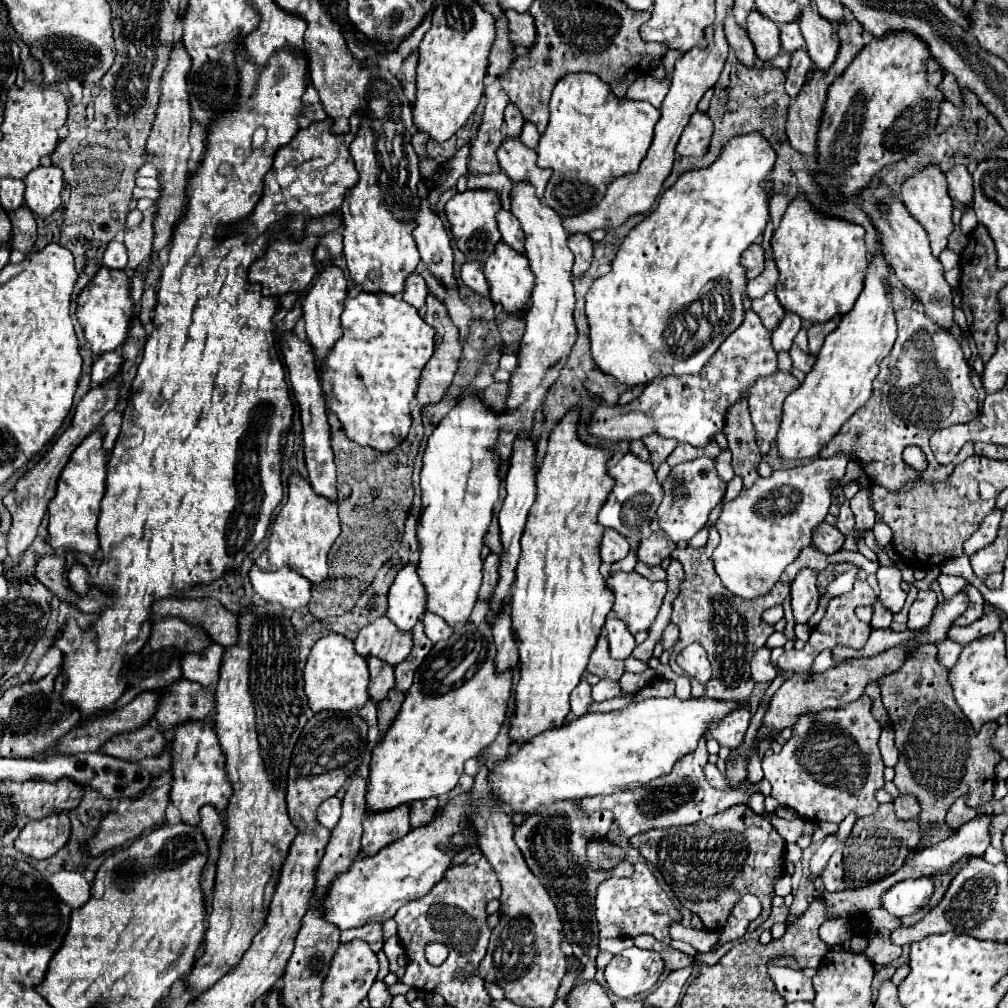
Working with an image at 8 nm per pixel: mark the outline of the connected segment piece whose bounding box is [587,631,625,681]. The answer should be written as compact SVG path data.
M601 631L599 641L589 657L587 671L593 675L599 675L601 679L613 679L613 681L619 681L619 677L625 673L623 661L611 659L611 655L609 655L609 641L605 637L605 631Z

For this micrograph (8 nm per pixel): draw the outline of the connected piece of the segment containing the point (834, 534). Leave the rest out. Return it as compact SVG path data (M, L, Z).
M821 523L813 531L813 545L821 553L827 553L827 555L837 553L843 547L843 541L845 541L843 533L837 527L829 525L829 523Z

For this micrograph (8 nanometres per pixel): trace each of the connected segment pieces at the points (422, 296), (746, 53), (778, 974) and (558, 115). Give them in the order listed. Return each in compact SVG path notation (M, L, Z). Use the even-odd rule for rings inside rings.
M419 273L407 277L407 281L405 281L405 293L403 293L403 301L405 303L413 305L415 309L421 309L425 305L427 295L429 295L427 283L425 283L425 279Z
M729 13L727 19L725 19L725 37L727 37L729 45L733 47L737 59L743 65L747 65L749 69L759 67L759 59L755 57L755 49L751 45L751 39L747 37L747 31L735 23L733 13Z
M769 965L769 975L773 979L773 983L777 985L779 995L787 1001L813 1001L815 999L815 991L811 985L811 979L807 979L801 971L789 969L789 967L777 967L777 965Z
M569 73L567 77L559 79L551 95L549 109L551 119L537 147L537 165L553 169L553 177L547 183L543 203L557 211L561 217L575 217L587 209L593 209L603 199L609 183L625 173L635 173L639 169L639 163L643 161L653 141L653 127L659 121L659 109L647 101L615 97L611 93L611 87L601 77L595 77L595 73Z

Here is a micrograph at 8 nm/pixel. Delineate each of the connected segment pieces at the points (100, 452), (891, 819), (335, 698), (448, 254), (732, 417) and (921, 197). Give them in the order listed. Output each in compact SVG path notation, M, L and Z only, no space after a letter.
M93 431L71 455L57 483L57 493L49 503L49 535L53 549L79 549L91 557L99 555L99 537L95 531L99 519L99 505L105 493L105 463L107 451L103 447L103 433Z
M881 803L875 815L861 817L853 825L851 835L845 839L843 851L843 871L845 871L845 889L859 889L869 883L881 881L883 877L893 875L907 859L911 849L919 845L921 833L917 819L901 821L895 817L893 803Z
M327 635L313 645L303 675L305 675L305 693L309 699L309 707L315 713L323 709L359 711L369 701L367 663L353 649L355 649L353 643L343 635Z
M427 197L421 199L421 211L417 215L417 227L413 231L417 241L421 261L433 273L433 277L447 289L459 291L457 279L453 275L453 251L449 243L449 235L441 223L441 219L429 211Z
M747 399L731 407L725 425L725 437L729 441L729 451L733 453L735 475L743 479L743 487L751 487L761 475L757 467L761 463L761 453L755 443L755 429L749 417Z
M927 165L919 171L915 171L913 175L909 175L903 183L901 183L901 193L899 193L901 201L905 203L905 207L909 209L909 213L923 225L923 229L929 233L929 241L931 241L931 249L933 255L939 257L941 251L947 247L947 237L953 231L953 221L951 221L951 211L953 211L953 201L947 193L947 181L945 181L945 173L939 169L939 165Z

